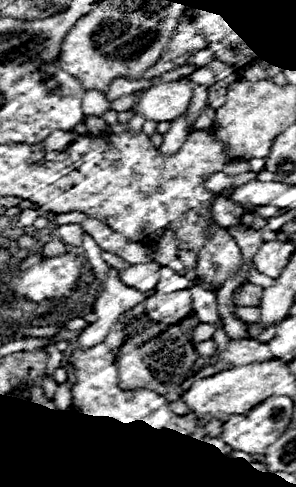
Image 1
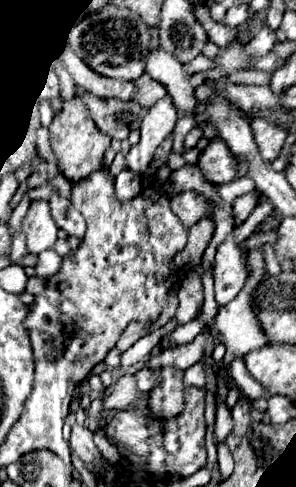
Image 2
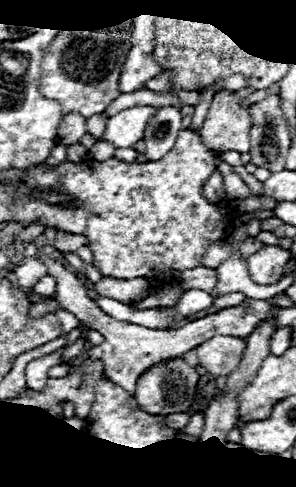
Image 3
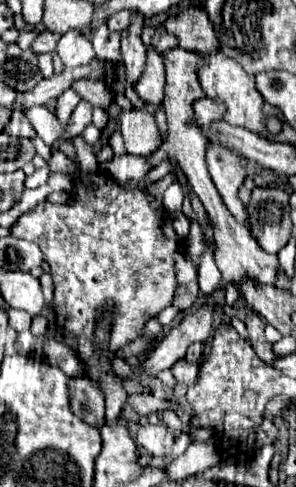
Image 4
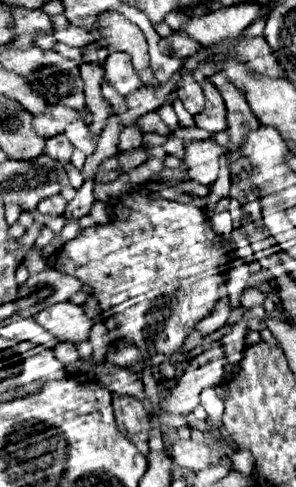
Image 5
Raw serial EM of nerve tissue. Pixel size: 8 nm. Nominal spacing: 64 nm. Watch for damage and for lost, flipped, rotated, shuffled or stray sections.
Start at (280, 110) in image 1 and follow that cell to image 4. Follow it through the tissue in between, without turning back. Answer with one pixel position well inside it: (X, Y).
(9, 185)

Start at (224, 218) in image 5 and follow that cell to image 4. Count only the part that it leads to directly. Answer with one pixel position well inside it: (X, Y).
(173, 198)

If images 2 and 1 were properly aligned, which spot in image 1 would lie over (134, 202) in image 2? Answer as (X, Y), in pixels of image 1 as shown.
(213, 197)

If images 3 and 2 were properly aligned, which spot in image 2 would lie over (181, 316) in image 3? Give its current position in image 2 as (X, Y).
(234, 265)

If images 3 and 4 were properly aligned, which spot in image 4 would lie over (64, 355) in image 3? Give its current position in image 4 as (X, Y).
(252, 325)

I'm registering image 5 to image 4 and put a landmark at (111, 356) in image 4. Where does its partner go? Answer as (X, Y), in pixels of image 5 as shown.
(156, 369)

